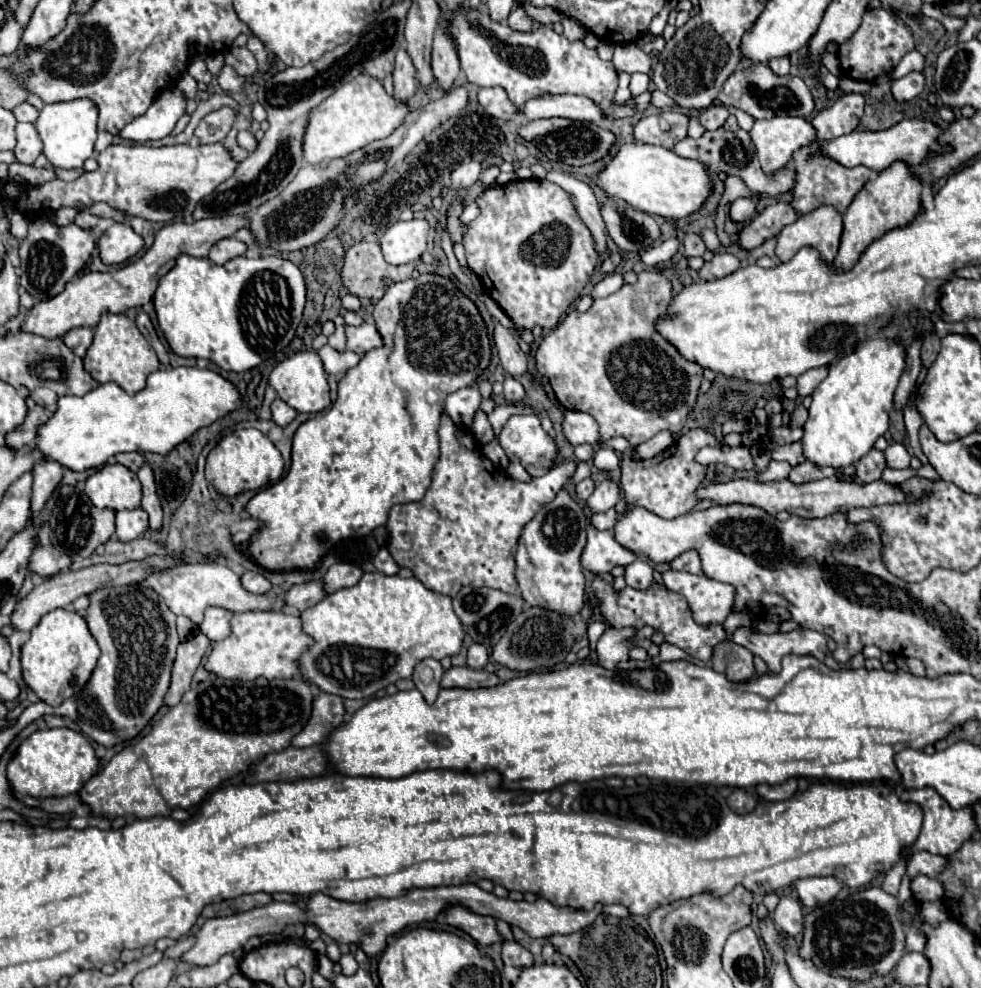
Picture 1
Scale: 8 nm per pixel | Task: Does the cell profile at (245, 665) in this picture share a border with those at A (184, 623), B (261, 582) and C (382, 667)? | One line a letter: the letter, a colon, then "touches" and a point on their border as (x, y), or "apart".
A: apart
B: apart
C: touches (307, 648)

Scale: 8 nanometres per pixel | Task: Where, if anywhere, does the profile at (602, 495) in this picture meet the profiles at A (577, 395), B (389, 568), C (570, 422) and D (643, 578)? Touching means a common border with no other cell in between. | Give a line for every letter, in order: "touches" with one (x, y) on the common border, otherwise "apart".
A: apart
B: apart
C: apart
D: apart

